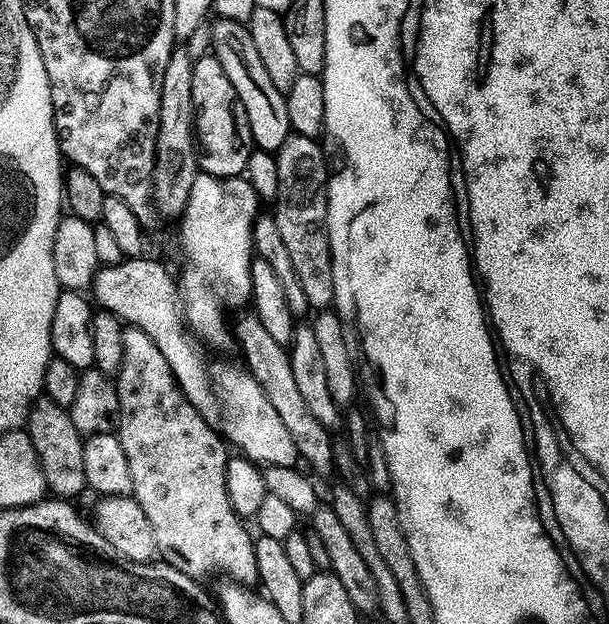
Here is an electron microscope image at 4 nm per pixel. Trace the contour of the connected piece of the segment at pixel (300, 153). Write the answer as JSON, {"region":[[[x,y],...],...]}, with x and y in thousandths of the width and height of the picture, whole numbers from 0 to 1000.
{"region":[[[478,212],[453,242],[453,276],[460,279],[460,293],[456,316],[447,325],[447,346],[466,383],[466,396],[479,413],[479,429],[493,446],[493,460],[511,497],[544,494],[548,486],[548,449],[542,378],[535,369],[539,253],[530,234],[517,221]]]}

